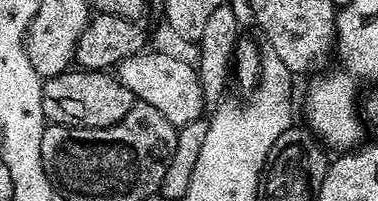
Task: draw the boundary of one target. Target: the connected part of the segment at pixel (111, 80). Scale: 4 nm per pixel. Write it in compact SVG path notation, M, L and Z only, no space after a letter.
M67 70L59 76L43 79L42 101L47 121L52 124L68 124L72 128L107 128L136 103L136 98L128 86L118 80L117 75L105 72L87 72L85 70Z

